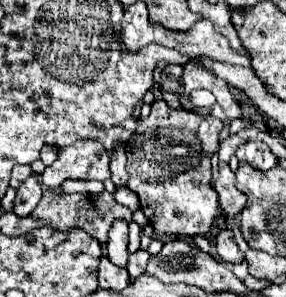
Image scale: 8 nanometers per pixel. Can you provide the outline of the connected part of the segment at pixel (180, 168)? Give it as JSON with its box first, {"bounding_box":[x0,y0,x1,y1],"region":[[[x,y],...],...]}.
{"bounding_box":[126,100,224,236],"region":[[[156,100],[152,104],[150,116],[138,122],[136,138],[132,138],[132,142],[128,142],[126,146],[126,154],[128,154],[126,170],[130,172],[128,188],[140,196],[140,208],[158,234],[194,236],[194,234],[206,234],[210,230],[218,208],[218,194],[216,190],[210,188],[210,178],[212,178],[210,158],[218,150],[222,128],[224,122],[214,116],[200,116],[190,110],[172,110],[164,100]]]}

